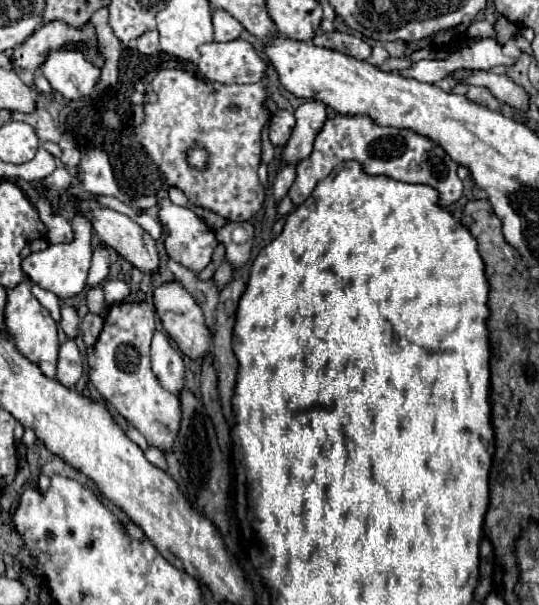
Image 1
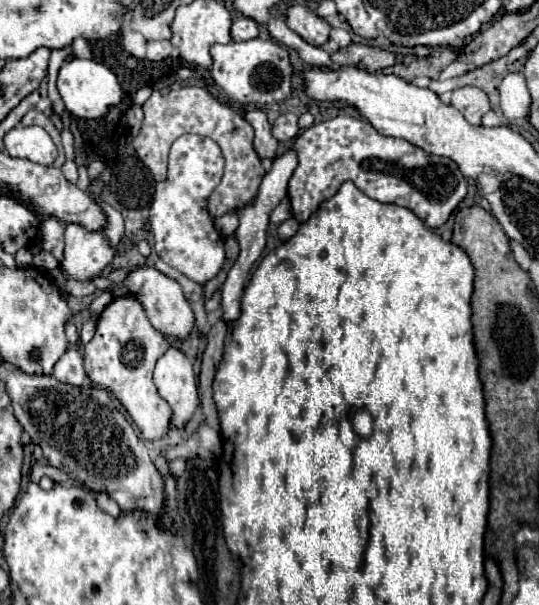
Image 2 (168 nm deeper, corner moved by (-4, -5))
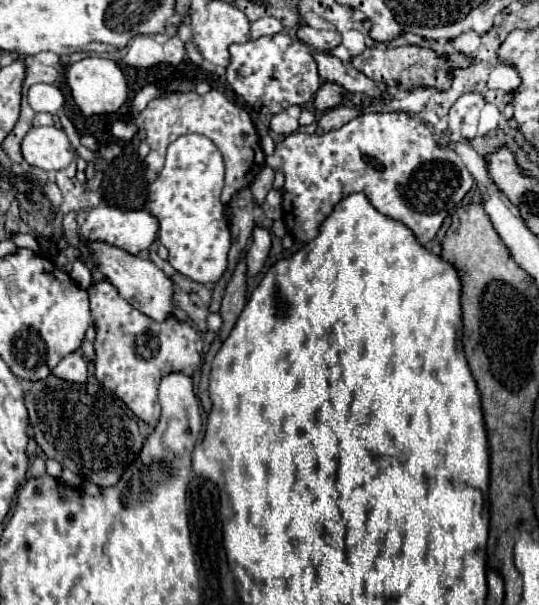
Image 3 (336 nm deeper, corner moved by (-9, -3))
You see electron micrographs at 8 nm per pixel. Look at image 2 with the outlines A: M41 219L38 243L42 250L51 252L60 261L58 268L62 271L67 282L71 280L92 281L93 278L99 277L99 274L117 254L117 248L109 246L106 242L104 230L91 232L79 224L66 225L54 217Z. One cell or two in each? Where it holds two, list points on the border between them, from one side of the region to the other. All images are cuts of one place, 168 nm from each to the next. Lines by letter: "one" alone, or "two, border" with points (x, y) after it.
A: two, border (66, 225), (63, 232), (63, 250), (60, 261)

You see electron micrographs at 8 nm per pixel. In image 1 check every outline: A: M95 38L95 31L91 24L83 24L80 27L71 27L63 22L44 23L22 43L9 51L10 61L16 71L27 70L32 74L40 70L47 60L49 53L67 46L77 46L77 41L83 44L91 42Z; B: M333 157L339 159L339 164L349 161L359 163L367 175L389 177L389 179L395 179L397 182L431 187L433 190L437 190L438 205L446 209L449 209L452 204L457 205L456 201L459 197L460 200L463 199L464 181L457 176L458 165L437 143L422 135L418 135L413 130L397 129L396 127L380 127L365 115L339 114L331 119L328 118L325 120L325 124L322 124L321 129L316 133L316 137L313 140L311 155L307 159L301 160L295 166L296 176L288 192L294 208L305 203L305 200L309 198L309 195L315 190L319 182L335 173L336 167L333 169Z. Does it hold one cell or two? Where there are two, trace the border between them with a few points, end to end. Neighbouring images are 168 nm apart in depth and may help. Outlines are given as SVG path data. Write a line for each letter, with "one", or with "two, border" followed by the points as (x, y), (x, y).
A: one
B: one

